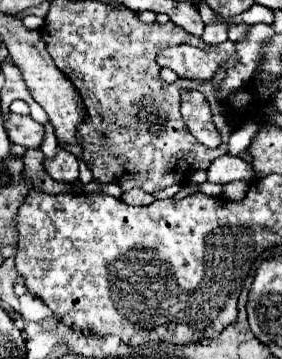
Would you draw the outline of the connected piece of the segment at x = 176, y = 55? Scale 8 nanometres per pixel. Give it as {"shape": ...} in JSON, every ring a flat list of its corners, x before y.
{"shape":[[175,46,159,52,157,64,167,66,173,62,173,71,180,78,209,82,215,72,229,60,229,54,219,48,195,48,195,46]]}

